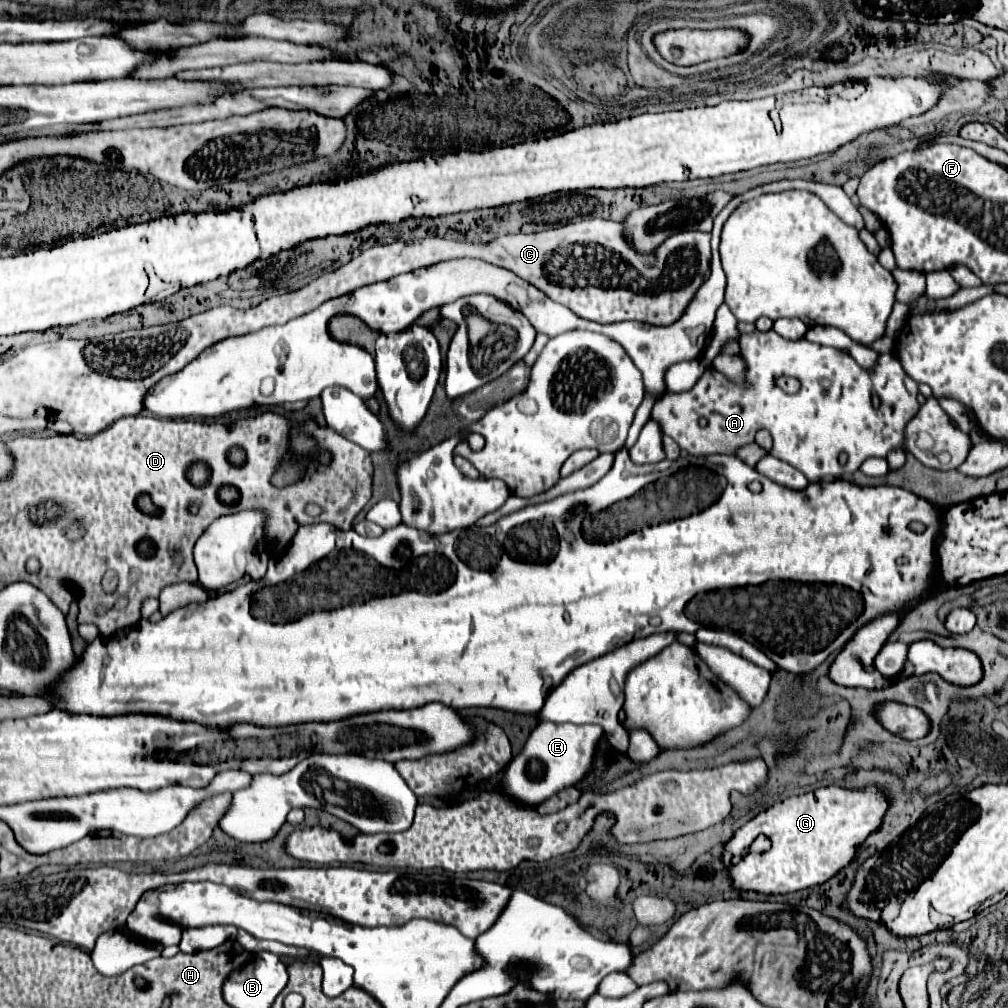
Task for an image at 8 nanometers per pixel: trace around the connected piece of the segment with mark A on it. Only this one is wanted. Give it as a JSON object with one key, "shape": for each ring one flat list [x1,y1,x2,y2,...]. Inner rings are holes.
{"shape":[[755,330,753,334,741,334,739,346,741,346,741,356,743,356,745,362,747,362,747,384,749,384,749,388,729,382,721,372,717,372,717,370,711,368,711,370,707,370,707,372,701,376,701,382,697,382,691,390,685,390,685,392,679,392,679,394,665,394,665,398,661,398,661,400,655,402,653,412,651,412,651,420,655,420,655,422,661,426,661,432,663,432,665,436,671,436,671,438,679,444,679,448,683,448,683,450,687,450,689,454,695,454,695,456,697,456,697,454,735,454,737,448,745,446,747,442,753,442,755,432,757,432,759,428,767,428,767,430,771,432,771,436,773,436,771,456,777,458,777,460,783,460,783,462,791,464,791,466,797,468,797,470,801,470,809,482,821,482,825,476,841,476,843,472,855,472,855,470,863,464,865,458,869,458,869,456,873,456,873,454,885,458,889,450,893,450,893,448,903,448,903,428,905,428,905,424,907,424,907,422,917,414,917,410,919,410,919,402,917,402,917,382,905,374,905,370,903,370,899,358,897,358,893,352,881,354,881,356,877,358,875,366,871,366,871,368,861,368,851,356,845,356,845,354,841,354,839,350,833,350,833,348,827,348,827,346,819,346,819,344,813,344,813,342,807,342,807,340,803,340,803,338,801,338,801,340,785,340,785,338,781,338,777,332,761,334,759,330],[779,376,793,376,793,378,797,378,797,380,801,382,801,390,799,390,797,394,785,394,785,392,775,384,775,378,779,378],[873,392,875,392,875,396,879,398,877,404,873,402],[843,452,847,454,847,464,845,464,845,466,839,464,839,454,843,454]]}

